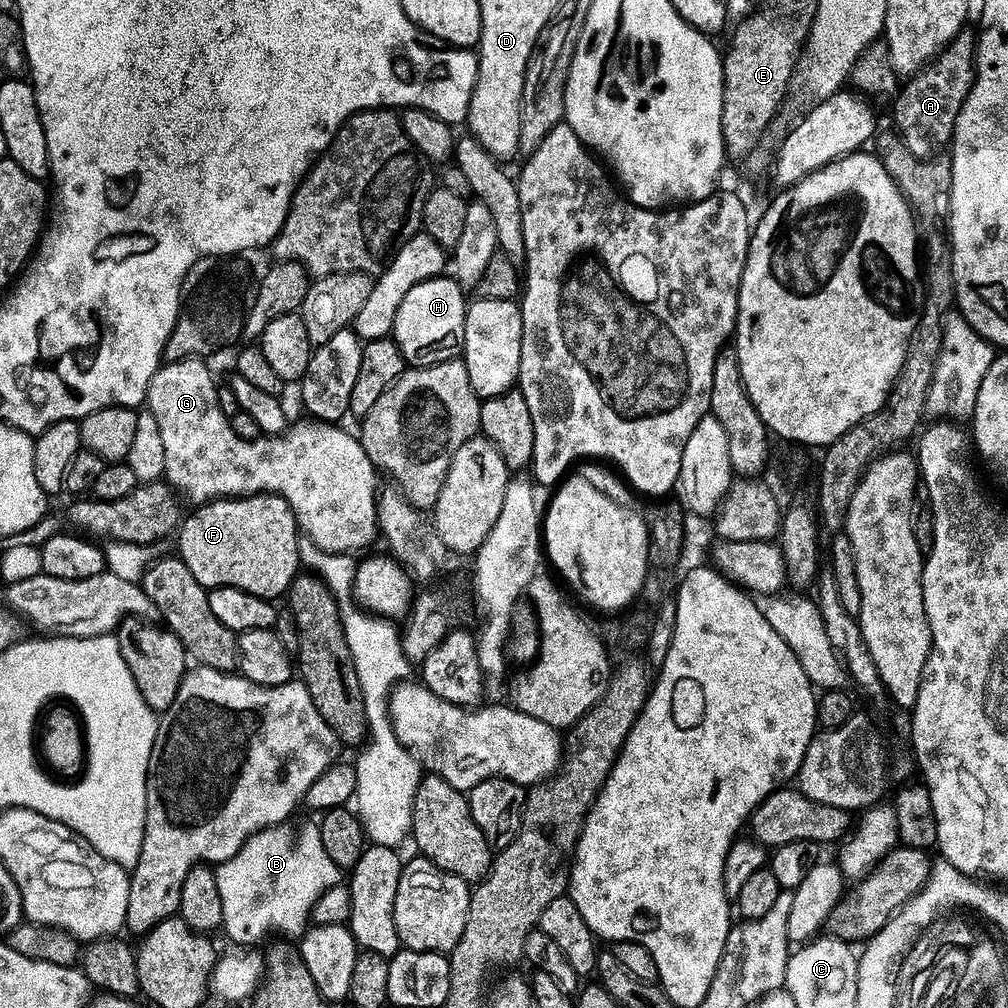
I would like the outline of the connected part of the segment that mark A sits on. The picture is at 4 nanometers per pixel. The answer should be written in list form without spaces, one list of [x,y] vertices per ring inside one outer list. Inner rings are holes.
[[[965,30],[958,33],[944,52],[921,69],[900,92],[896,100],[895,131],[903,140],[906,150],[920,160],[930,160],[941,155],[951,145],[958,118],[970,98],[976,81],[976,50],[978,36],[974,31]]]

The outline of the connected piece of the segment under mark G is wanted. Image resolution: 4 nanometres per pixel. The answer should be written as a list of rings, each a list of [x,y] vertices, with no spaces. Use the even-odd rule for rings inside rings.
[[[200,358],[189,360],[180,360],[173,364],[165,363],[154,374],[154,378],[148,387],[148,399],[146,401],[147,411],[154,414],[154,418],[158,418],[158,427],[162,429],[162,443],[166,445],[166,470],[164,471],[167,483],[185,501],[193,500],[193,505],[203,506],[212,503],[213,500],[222,500],[225,498],[239,498],[242,496],[280,496],[286,502],[290,502],[290,506],[296,515],[296,521],[299,522],[301,529],[316,543],[316,546],[322,551],[333,553],[357,554],[363,548],[368,548],[375,542],[376,538],[381,535],[379,526],[379,506],[378,487],[376,488],[376,476],[378,477],[378,469],[372,463],[372,459],[366,454],[363,443],[359,439],[356,440],[348,432],[343,432],[343,427],[325,424],[323,422],[307,422],[308,424],[293,423],[288,431],[282,436],[264,436],[254,441],[243,440],[232,429],[232,422],[225,418],[220,409],[220,388],[216,380],[212,377],[212,372],[207,368],[205,361]]]

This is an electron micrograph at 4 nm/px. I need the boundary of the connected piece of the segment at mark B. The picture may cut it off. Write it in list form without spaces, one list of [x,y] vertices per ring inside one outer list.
[[[315,823],[306,825],[295,842],[286,828],[279,826],[264,829],[251,837],[236,857],[219,865],[215,873],[223,904],[224,932],[234,943],[242,945],[242,948],[258,946],[256,944],[260,943],[271,929],[286,931],[290,936],[288,938],[292,940],[303,939],[316,904],[342,882],[342,870],[334,865],[323,849],[320,828]]]

